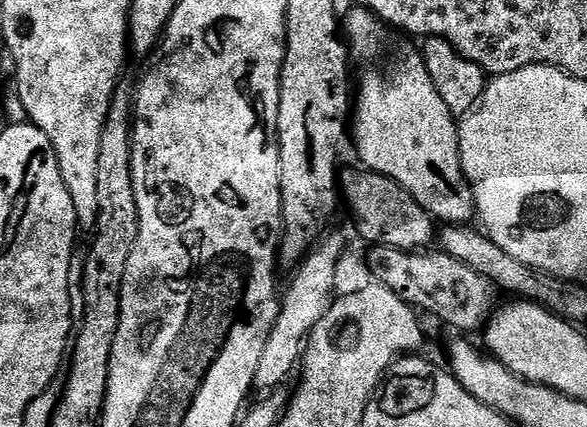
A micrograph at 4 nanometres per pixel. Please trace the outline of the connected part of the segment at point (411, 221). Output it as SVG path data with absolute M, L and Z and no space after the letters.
M368 170L342 171L339 184L342 197L347 198L357 222L358 234L368 244L399 248L408 252L425 250L435 240L435 221L403 186L385 175Z

